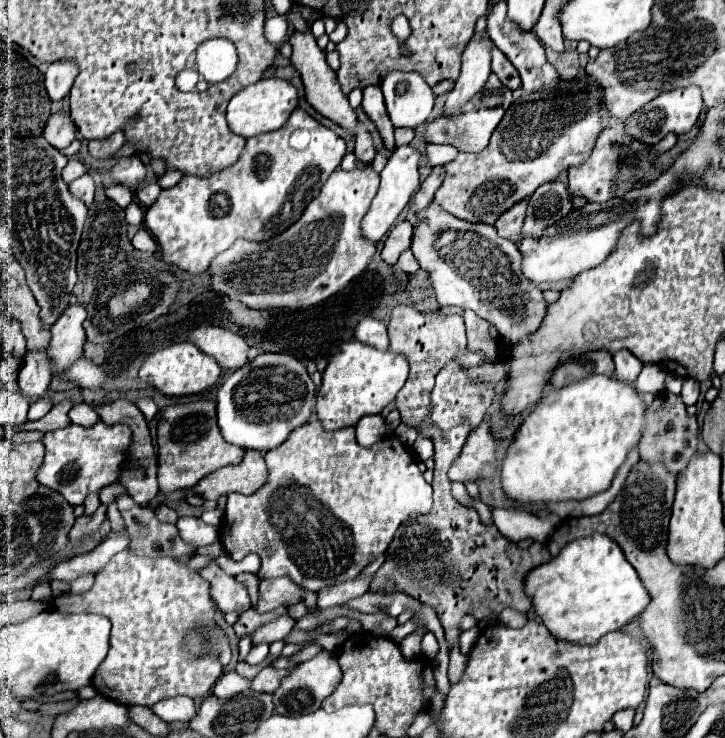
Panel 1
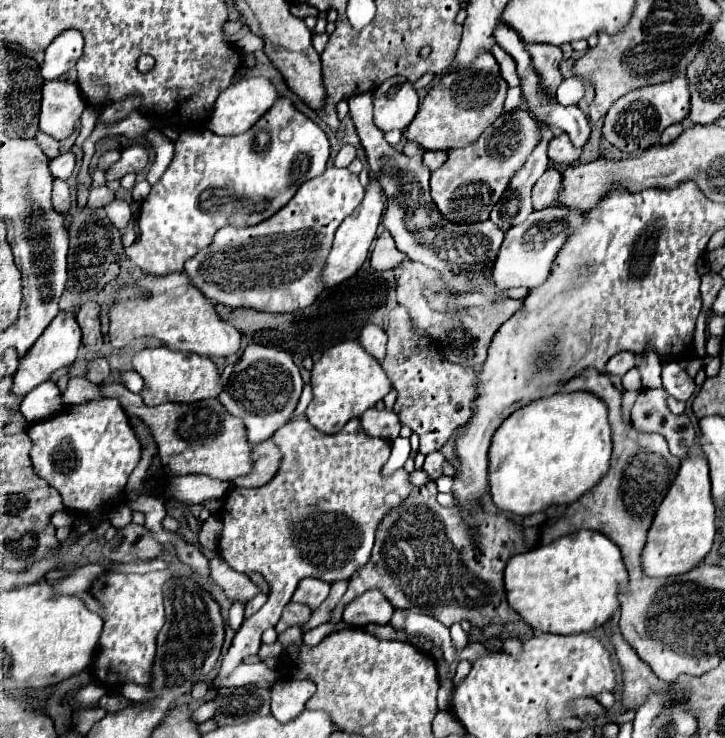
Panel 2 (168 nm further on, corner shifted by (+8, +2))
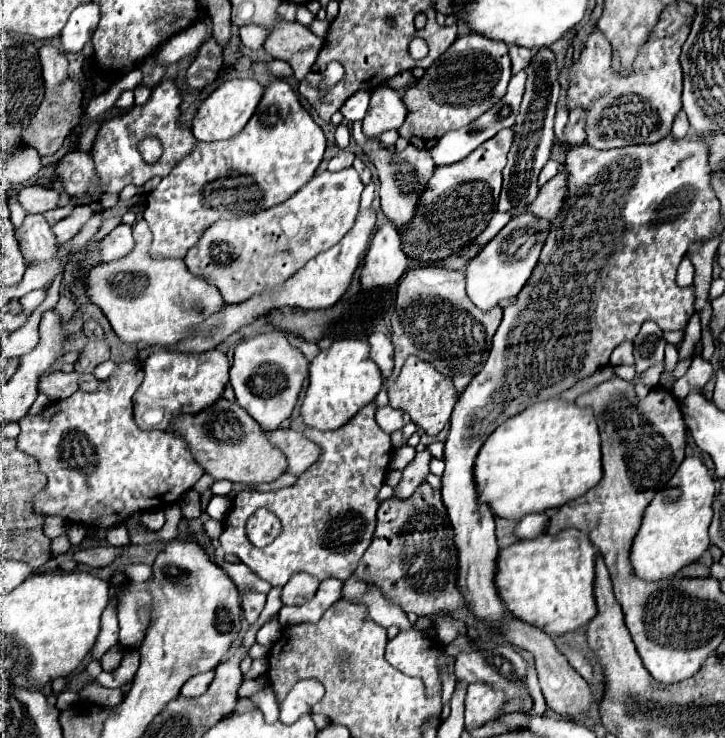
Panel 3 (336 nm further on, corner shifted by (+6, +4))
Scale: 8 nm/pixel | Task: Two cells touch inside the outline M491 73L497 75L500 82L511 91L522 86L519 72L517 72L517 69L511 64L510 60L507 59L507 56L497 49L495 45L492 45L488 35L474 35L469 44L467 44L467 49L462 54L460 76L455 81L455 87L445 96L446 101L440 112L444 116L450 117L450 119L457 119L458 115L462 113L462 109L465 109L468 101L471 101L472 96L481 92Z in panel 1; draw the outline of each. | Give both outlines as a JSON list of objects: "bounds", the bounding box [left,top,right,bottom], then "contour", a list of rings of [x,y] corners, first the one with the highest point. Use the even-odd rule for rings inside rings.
[{"bounds":[441,35,492,119],"contour":[[[474,35],[462,54],[460,76],[455,81],[455,87],[445,97],[446,101],[441,113],[450,119],[457,119],[465,109],[472,96],[481,92],[489,79],[491,70],[492,41],[488,35]]]},{"bounds":[490,45,522,91],"contour":[[[495,45],[490,47],[490,53],[492,73],[497,75],[500,82],[502,82],[504,86],[507,86],[511,91],[522,86],[519,72],[517,72],[517,69],[511,64],[510,60],[507,59],[507,56],[505,56],[501,50],[497,49]]]}]

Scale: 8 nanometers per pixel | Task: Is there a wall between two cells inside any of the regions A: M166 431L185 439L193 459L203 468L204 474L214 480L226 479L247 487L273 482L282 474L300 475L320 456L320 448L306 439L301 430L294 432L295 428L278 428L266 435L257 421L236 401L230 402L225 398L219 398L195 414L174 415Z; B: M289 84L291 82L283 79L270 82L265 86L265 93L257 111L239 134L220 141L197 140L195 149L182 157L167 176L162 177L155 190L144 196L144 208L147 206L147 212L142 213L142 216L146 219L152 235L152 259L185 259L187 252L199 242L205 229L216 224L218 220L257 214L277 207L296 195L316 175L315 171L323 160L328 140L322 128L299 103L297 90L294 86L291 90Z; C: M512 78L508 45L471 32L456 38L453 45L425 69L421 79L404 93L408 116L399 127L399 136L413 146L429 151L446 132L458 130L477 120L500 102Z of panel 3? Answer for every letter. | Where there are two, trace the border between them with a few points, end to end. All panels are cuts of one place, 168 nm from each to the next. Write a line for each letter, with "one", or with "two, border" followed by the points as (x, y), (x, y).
A: two, border (268, 435), (267, 439), (285, 459), (284, 473)
B: one
C: one

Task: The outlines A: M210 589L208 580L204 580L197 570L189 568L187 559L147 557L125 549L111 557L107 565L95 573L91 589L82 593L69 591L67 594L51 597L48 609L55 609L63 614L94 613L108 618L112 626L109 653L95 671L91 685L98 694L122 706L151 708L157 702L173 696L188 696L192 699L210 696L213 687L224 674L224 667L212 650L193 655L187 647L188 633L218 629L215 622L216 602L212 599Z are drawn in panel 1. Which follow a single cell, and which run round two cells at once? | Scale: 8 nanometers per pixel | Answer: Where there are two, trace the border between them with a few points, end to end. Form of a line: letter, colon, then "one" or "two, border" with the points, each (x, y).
A: one

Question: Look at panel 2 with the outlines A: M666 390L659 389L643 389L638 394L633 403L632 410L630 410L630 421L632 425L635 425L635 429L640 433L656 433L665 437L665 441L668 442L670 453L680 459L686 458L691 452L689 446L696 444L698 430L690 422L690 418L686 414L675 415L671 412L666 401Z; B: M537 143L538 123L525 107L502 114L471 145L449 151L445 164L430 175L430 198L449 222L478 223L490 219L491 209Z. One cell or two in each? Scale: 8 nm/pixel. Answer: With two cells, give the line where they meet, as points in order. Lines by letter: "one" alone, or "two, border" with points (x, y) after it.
A: one
B: one

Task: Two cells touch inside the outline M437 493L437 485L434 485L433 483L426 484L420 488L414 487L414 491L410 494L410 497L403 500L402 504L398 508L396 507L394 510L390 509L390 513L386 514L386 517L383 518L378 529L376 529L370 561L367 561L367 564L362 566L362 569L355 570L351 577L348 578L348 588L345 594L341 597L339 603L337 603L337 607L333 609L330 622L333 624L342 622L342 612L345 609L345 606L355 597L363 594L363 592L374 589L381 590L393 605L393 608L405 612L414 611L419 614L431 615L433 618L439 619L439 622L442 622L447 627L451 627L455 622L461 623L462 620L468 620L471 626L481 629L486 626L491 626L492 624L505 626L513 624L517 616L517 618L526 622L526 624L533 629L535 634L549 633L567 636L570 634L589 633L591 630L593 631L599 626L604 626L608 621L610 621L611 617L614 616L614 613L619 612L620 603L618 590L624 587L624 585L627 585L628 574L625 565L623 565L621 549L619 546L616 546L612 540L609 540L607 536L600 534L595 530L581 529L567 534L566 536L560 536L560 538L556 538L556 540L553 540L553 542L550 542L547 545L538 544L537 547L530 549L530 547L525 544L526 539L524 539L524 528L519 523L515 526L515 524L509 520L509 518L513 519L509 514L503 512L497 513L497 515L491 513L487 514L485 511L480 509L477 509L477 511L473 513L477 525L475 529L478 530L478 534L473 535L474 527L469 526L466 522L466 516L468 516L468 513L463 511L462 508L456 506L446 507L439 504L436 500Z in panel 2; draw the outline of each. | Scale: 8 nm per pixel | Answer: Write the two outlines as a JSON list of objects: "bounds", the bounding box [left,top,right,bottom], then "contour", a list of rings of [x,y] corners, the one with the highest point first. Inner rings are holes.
[{"bounds":[330,483,530,629],"contour":[[[433,483],[420,488],[414,487],[410,497],[403,500],[398,508],[390,509],[390,513],[386,514],[376,529],[370,561],[367,561],[362,569],[355,570],[348,578],[348,588],[337,603],[337,607],[333,609],[330,622],[333,624],[342,622],[345,606],[363,592],[374,589],[381,590],[393,608],[431,615],[447,627],[451,627],[455,622],[461,623],[462,620],[468,620],[471,626],[481,629],[492,624],[505,626],[515,622],[514,610],[510,608],[506,598],[504,571],[510,558],[530,550],[525,544],[524,528],[519,523],[515,526],[509,520],[513,519],[509,514],[500,512],[493,515],[477,509],[473,515],[478,534],[473,535],[474,527],[466,522],[468,513],[456,506],[446,507],[439,504],[436,500],[437,493],[437,485]]]},{"bounds":[504,529,628,636],"contour":[[[581,529],[560,536],[547,545],[538,544],[527,553],[510,558],[504,571],[506,598],[515,616],[522,619],[535,634],[549,633],[567,636],[589,633],[604,626],[614,613],[619,612],[619,593],[627,585],[628,574],[623,565],[621,549],[607,536],[595,530]]]}]

